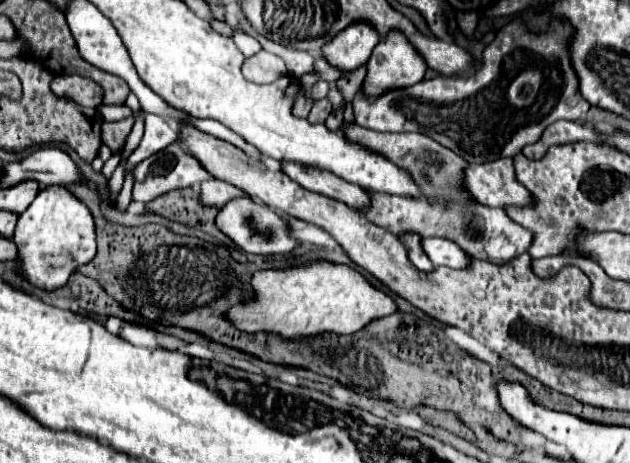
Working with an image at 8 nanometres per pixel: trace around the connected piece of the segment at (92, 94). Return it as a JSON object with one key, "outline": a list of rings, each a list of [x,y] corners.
{"outline":[[[57,75],[51,81],[51,91],[83,107],[99,107],[103,99],[103,87],[81,75]]]}

